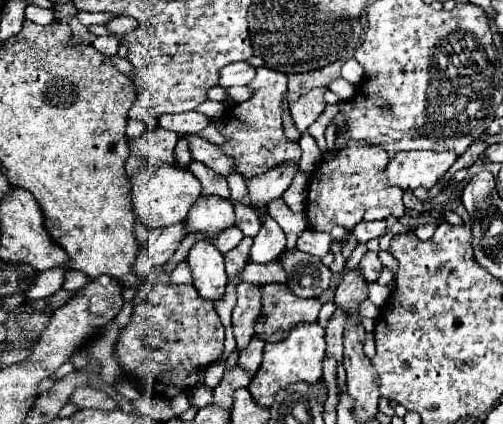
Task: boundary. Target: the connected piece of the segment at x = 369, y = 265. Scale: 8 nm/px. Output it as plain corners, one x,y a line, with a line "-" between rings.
368,251
368,253
362,257
362,261
360,261
358,267
360,267
360,271
362,271
364,277
368,277
370,281
378,281
378,275
380,275
380,271
382,271
382,263
380,263
380,259
378,259
378,253

